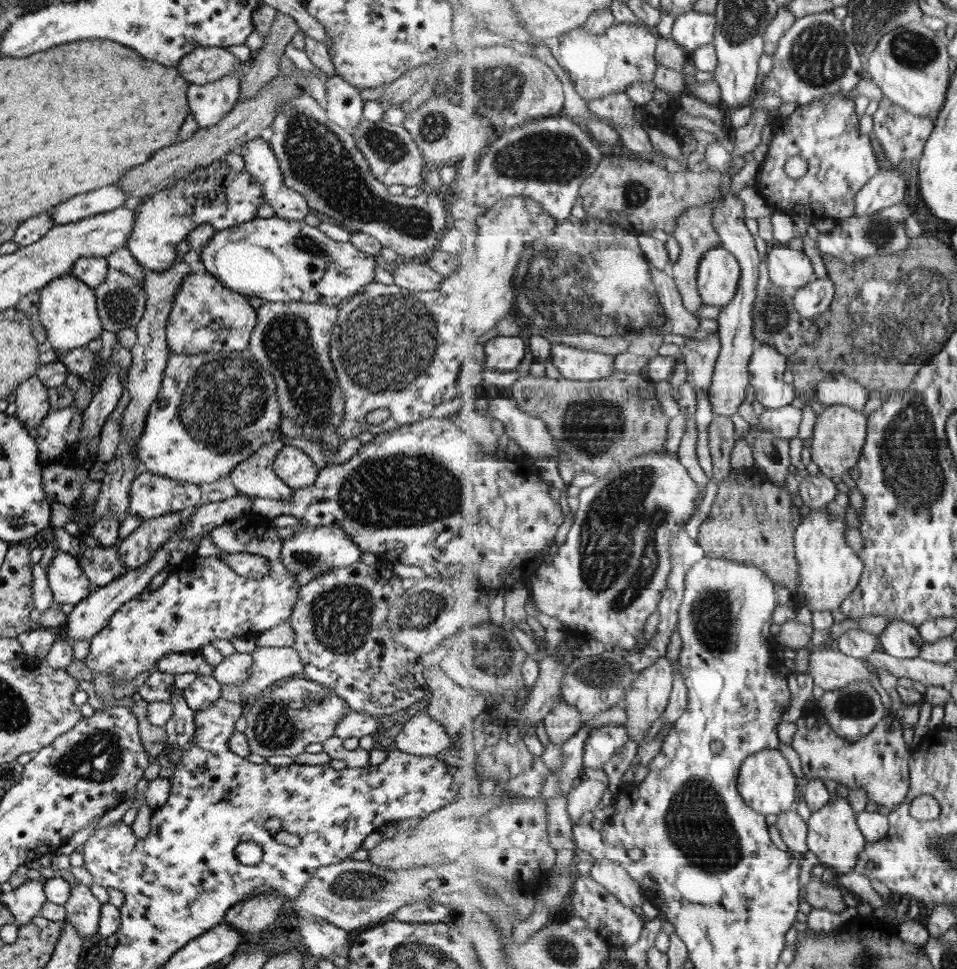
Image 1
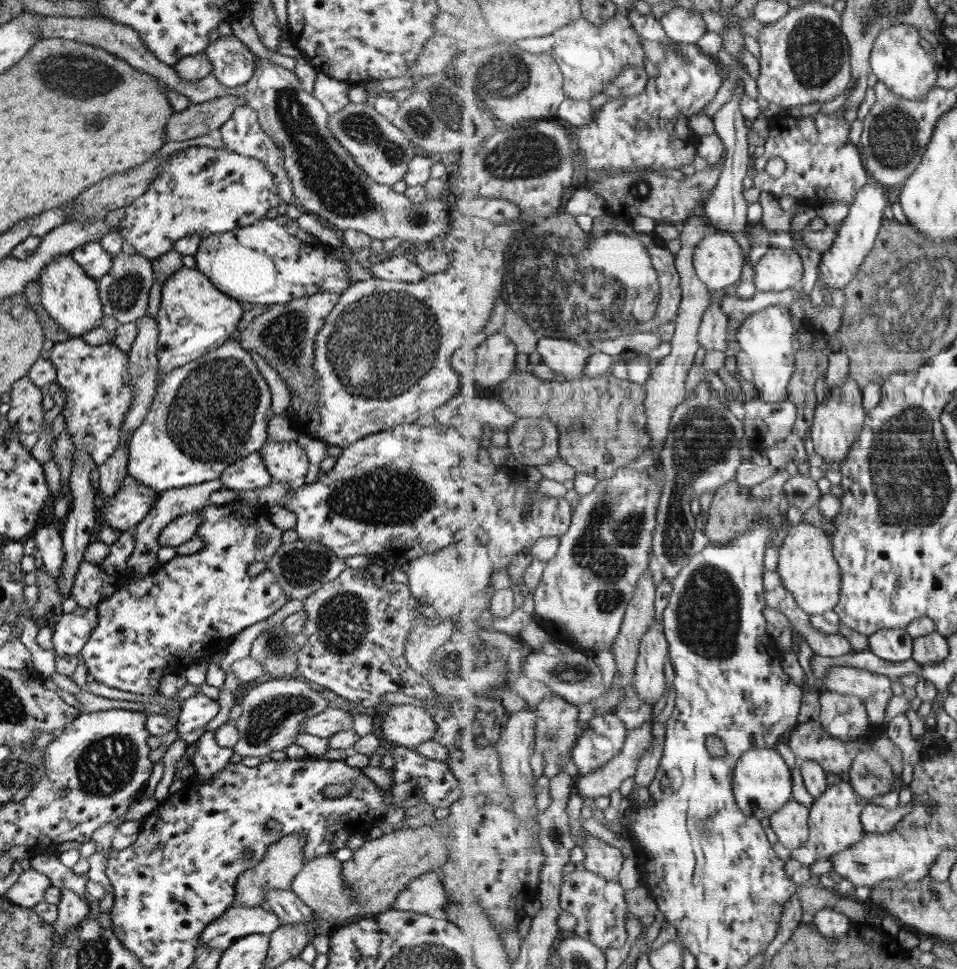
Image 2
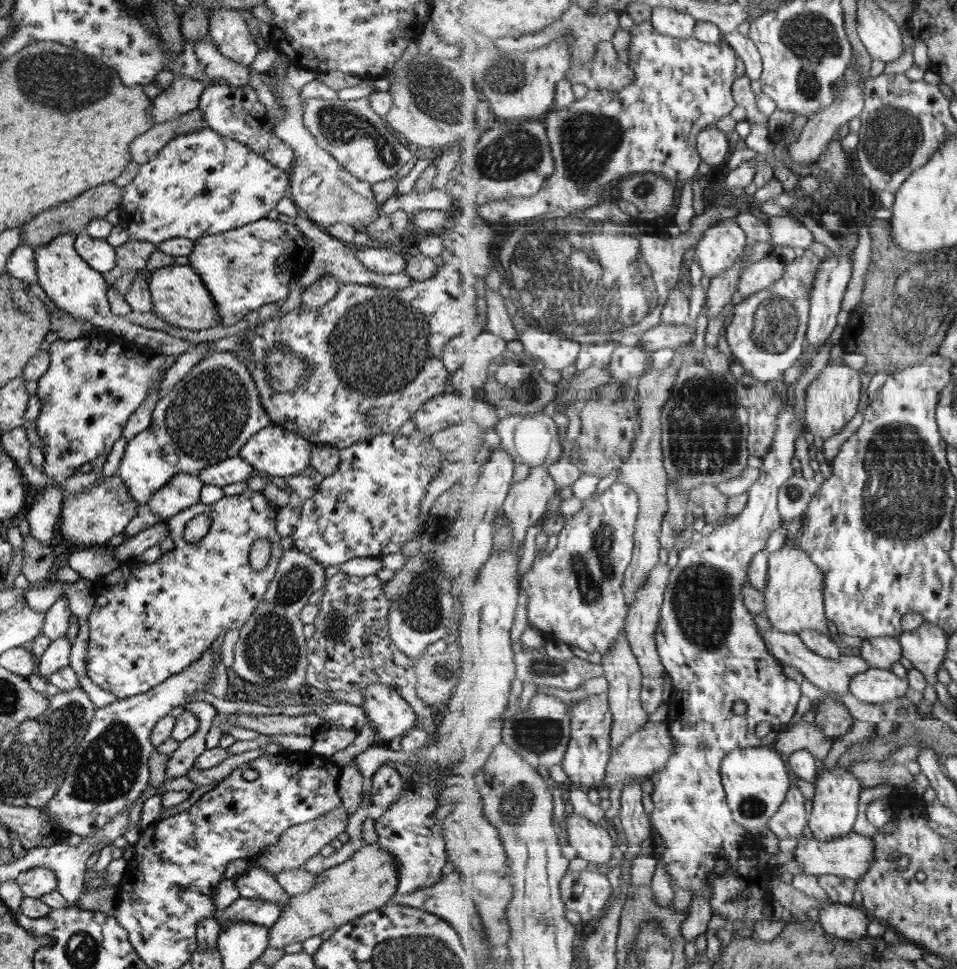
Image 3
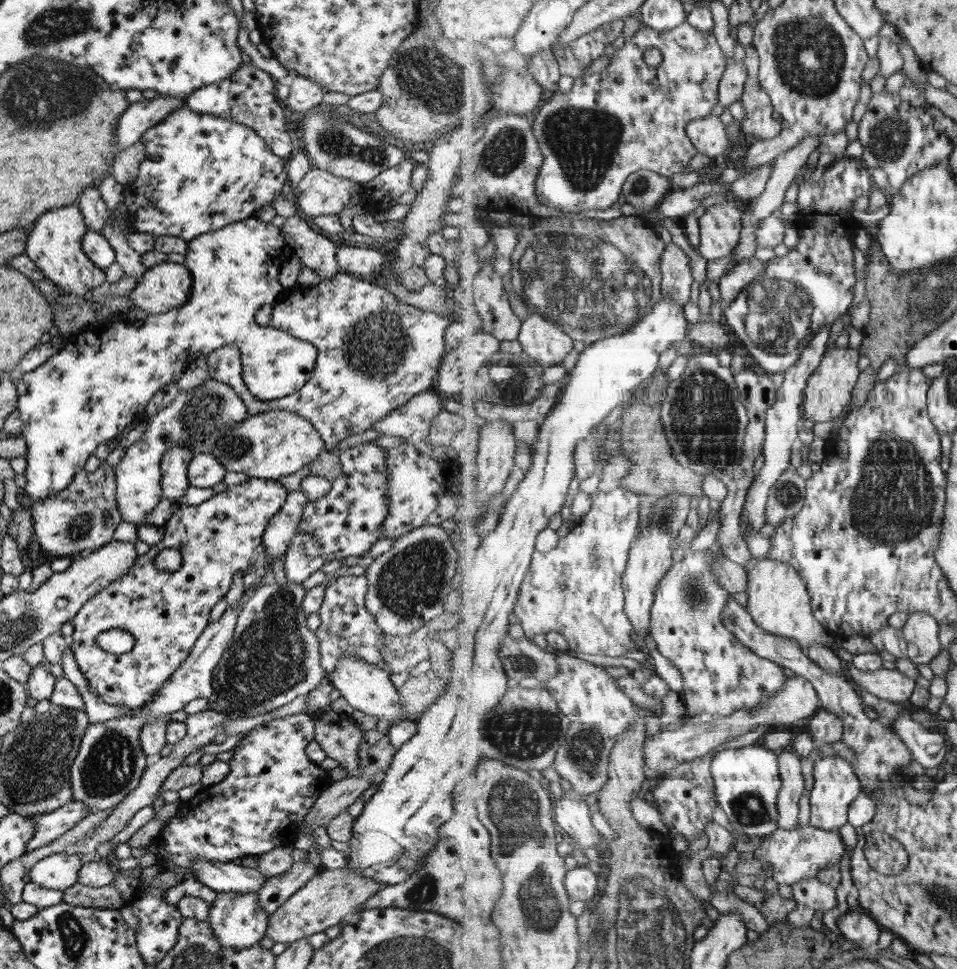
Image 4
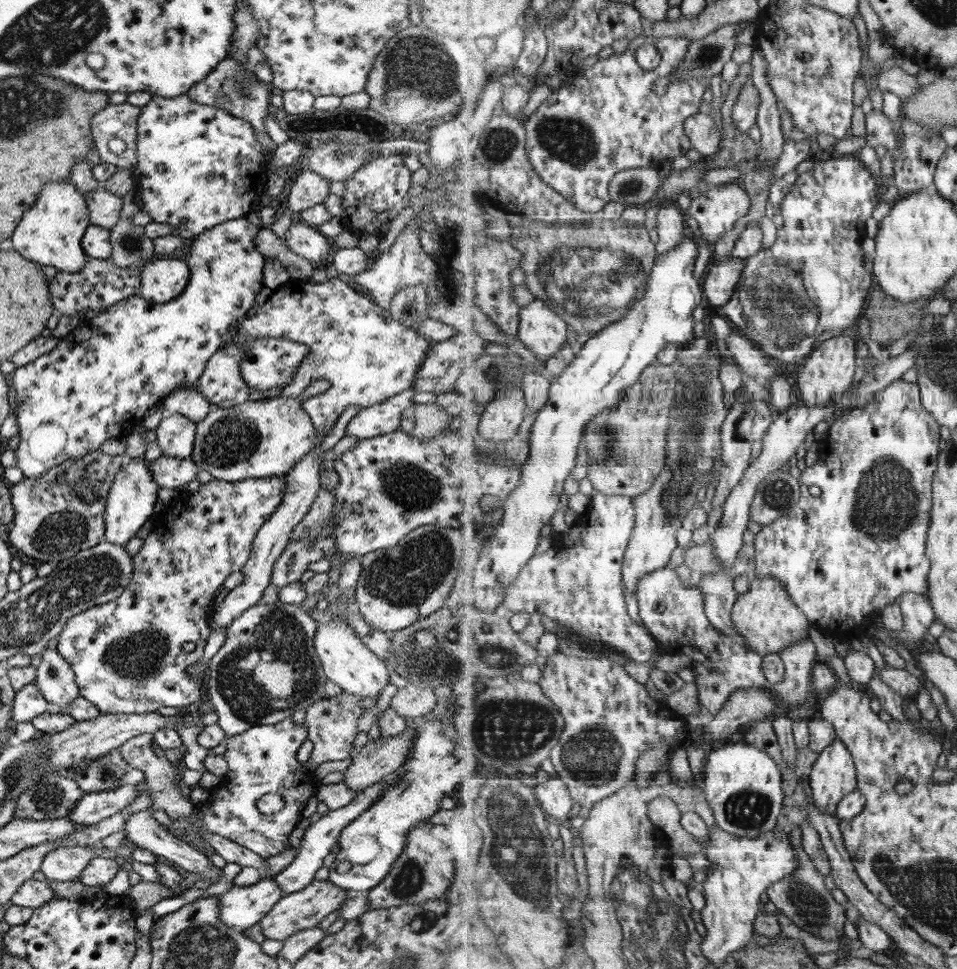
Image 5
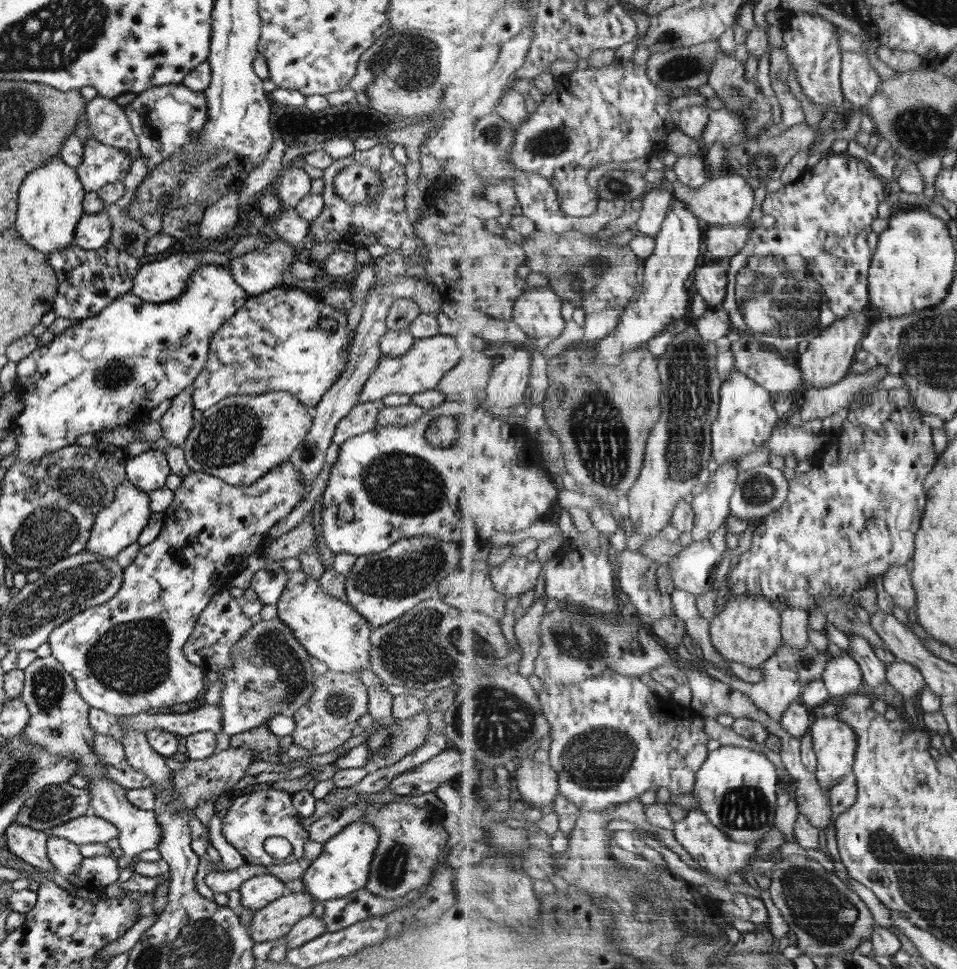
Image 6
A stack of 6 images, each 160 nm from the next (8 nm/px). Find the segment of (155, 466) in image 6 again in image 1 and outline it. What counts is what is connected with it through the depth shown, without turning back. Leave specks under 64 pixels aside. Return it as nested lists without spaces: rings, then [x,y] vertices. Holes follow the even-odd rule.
[[[275,439],[264,444],[229,473],[235,491],[255,499],[283,500],[291,491],[272,470],[272,462],[284,444]]]

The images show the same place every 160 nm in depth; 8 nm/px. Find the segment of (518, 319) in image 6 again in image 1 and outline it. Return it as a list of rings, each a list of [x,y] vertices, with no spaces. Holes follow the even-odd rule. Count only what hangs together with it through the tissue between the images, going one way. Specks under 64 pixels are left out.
[[[567,344],[552,345],[552,364],[569,380],[601,381],[615,374],[615,355],[607,355]]]

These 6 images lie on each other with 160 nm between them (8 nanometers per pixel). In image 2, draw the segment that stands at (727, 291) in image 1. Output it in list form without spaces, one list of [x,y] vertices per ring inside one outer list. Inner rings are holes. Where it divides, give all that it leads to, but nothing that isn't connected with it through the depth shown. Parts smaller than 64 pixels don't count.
[[[712,229],[695,252],[696,273],[712,293],[721,294],[741,279],[745,258],[731,234]]]

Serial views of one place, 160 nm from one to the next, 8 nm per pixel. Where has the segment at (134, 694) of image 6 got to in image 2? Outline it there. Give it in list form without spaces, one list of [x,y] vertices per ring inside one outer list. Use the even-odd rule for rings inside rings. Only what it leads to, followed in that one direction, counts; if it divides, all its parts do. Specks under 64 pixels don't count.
[[[235,498],[233,501],[225,503],[224,505],[212,505],[207,503],[200,507],[198,510],[200,514],[200,525],[195,529],[194,534],[204,542],[204,547],[193,554],[175,555],[170,560],[162,562],[159,566],[155,567],[148,575],[141,577],[140,579],[131,579],[131,576],[127,574],[126,570],[119,572],[115,575],[113,586],[115,590],[105,599],[101,599],[96,604],[96,625],[89,633],[89,638],[85,641],[85,644],[81,647],[80,656],[84,661],[88,672],[93,674],[95,682],[109,686],[123,692],[129,692],[138,695],[153,695],[158,693],[158,686],[161,679],[165,674],[180,673],[190,663],[196,660],[204,659],[208,660],[214,655],[216,651],[223,650],[226,647],[229,640],[238,632],[241,632],[247,626],[255,624],[255,622],[261,622],[271,616],[277,609],[281,608],[287,601],[284,593],[281,592],[279,585],[277,584],[275,575],[271,569],[261,570],[257,575],[251,577],[247,575],[247,566],[251,562],[267,562],[273,553],[277,550],[277,547],[281,544],[281,533],[274,524],[271,524],[268,519],[268,510],[258,505],[249,505],[246,502],[238,501]],[[259,535],[265,535],[267,542],[263,546],[256,546],[256,538]]]

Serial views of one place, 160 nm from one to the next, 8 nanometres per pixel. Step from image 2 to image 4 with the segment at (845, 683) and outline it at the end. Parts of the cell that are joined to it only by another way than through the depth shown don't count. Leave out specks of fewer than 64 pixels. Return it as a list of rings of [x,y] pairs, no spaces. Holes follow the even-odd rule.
[[[846,662],[845,669],[860,690],[891,703],[910,701],[916,687],[915,680],[897,668],[865,671],[859,670],[852,662]]]

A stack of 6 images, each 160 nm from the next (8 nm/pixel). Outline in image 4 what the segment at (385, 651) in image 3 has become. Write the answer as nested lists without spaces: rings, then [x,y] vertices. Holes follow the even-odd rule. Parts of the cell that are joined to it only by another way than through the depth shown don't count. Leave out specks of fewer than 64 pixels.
[[[363,575],[345,577],[337,577],[334,582],[326,585],[322,603],[318,608],[319,626],[314,630],[318,642],[318,649],[320,654],[319,664],[324,668],[324,671],[329,674],[341,655],[353,655],[356,659],[364,660],[369,664],[374,664],[376,667],[383,669],[388,675],[392,674],[390,668],[383,662],[380,650],[382,649],[382,632],[375,624],[370,612],[367,612],[364,598],[366,593],[366,578]]]

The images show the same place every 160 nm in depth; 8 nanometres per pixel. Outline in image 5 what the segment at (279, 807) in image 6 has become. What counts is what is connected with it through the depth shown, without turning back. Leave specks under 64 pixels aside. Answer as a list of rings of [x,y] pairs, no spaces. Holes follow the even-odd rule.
[[[289,717],[275,724],[255,726],[235,736],[227,736],[224,739],[225,753],[222,755],[228,768],[225,776],[220,783],[207,790],[207,799],[195,804],[195,823],[191,823],[189,818],[187,821],[171,821],[167,832],[171,836],[189,837],[211,853],[215,852],[204,842],[201,834],[228,838],[261,858],[269,858],[292,848],[289,835],[303,819],[301,807],[319,788],[319,781],[317,786],[318,779],[313,773],[295,771],[301,768],[296,760],[296,752],[306,736],[305,722],[296,725]],[[269,792],[279,794],[283,798],[283,806],[279,811],[265,815],[257,811],[255,801]]]

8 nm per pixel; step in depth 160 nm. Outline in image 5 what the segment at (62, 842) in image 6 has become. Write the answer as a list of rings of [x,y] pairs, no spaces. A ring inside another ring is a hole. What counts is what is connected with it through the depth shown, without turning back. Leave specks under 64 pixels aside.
[[[60,846],[45,854],[39,870],[47,881],[75,881],[93,857],[109,858],[114,857],[116,853],[117,851],[103,849],[103,847]]]

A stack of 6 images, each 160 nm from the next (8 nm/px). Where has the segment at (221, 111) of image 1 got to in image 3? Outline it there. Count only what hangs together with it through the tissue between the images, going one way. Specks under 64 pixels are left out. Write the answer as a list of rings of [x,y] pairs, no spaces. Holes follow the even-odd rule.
[[[210,8],[208,33],[213,46],[226,58],[249,68],[258,52],[245,21],[233,8]]]

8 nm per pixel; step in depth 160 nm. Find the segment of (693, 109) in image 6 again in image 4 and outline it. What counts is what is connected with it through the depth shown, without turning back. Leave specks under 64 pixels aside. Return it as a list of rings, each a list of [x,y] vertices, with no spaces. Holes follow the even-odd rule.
[[[709,115],[694,120],[687,127],[687,132],[699,152],[711,159],[725,154],[730,148],[727,125],[719,116]]]

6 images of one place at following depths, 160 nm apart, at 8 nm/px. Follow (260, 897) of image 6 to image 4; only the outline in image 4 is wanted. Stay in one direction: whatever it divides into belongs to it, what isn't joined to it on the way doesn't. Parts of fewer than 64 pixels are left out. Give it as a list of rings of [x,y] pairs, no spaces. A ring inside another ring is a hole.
[[[258,891],[250,893],[222,892],[217,893],[208,906],[208,922],[220,944],[220,948],[236,951],[257,945],[265,935],[267,926],[266,912],[258,901]]]

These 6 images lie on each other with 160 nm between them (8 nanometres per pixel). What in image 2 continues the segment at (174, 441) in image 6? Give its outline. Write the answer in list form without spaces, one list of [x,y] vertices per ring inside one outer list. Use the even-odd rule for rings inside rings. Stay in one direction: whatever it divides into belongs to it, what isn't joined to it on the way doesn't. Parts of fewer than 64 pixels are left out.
[[[215,479],[191,486],[184,486],[183,488],[163,491],[160,493],[159,498],[155,498],[154,505],[151,505],[149,512],[133,527],[134,547],[126,560],[126,572],[131,576],[131,579],[140,579],[161,564],[155,558],[155,553],[161,547],[156,540],[165,526],[178,516],[197,511],[208,503],[209,495],[219,489],[225,489],[225,486],[222,486],[218,479]]]

